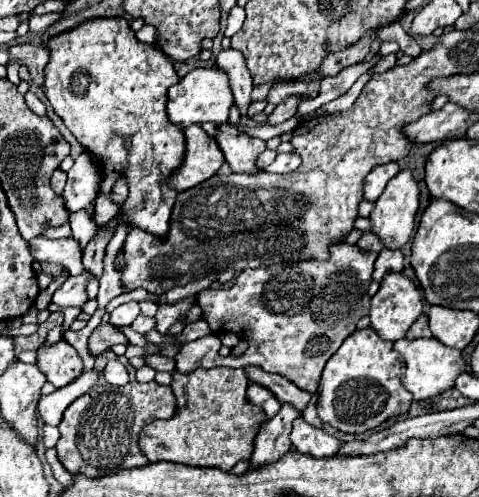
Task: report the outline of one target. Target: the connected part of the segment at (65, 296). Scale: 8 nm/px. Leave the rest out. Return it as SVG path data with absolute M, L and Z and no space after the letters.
M84 270L82 274L78 276L70 276L52 296L52 302L56 306L76 306L76 308L82 308L86 302L88 302L88 296L86 296L86 284L94 280L94 274L90 270Z

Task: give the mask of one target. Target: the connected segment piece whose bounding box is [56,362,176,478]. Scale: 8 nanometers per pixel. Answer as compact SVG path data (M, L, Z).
M128 362L130 382L114 390L106 384L98 366L98 384L84 396L76 398L64 412L58 430L60 440L56 444L58 460L70 474L84 474L90 478L106 476L120 472L132 466L144 466L148 458L138 448L138 434L142 426L162 418L172 418L176 412L176 400L170 386L162 386L158 382L138 382L134 376L134 366Z

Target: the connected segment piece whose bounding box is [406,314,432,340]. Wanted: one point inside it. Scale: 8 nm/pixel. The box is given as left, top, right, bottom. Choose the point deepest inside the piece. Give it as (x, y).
(420, 328)

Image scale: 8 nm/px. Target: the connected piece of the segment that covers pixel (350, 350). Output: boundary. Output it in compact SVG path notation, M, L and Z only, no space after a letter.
M370 326L356 330L326 362L318 386L318 416L322 418L322 422L328 422L342 432L358 434L372 430L388 418L408 412L412 394L402 386L402 374L404 360L400 358L400 354L396 354L392 342L382 340Z

